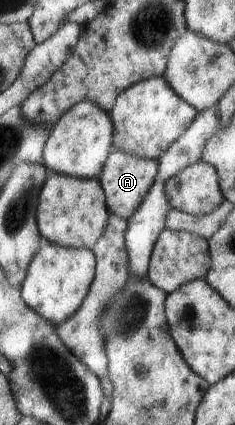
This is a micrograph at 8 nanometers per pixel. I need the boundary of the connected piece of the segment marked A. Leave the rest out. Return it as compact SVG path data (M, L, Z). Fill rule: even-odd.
M116 148L109 155L102 175L99 177L107 195L109 212L122 219L129 220L141 207L150 188L155 184L159 163L156 160L141 158Z

